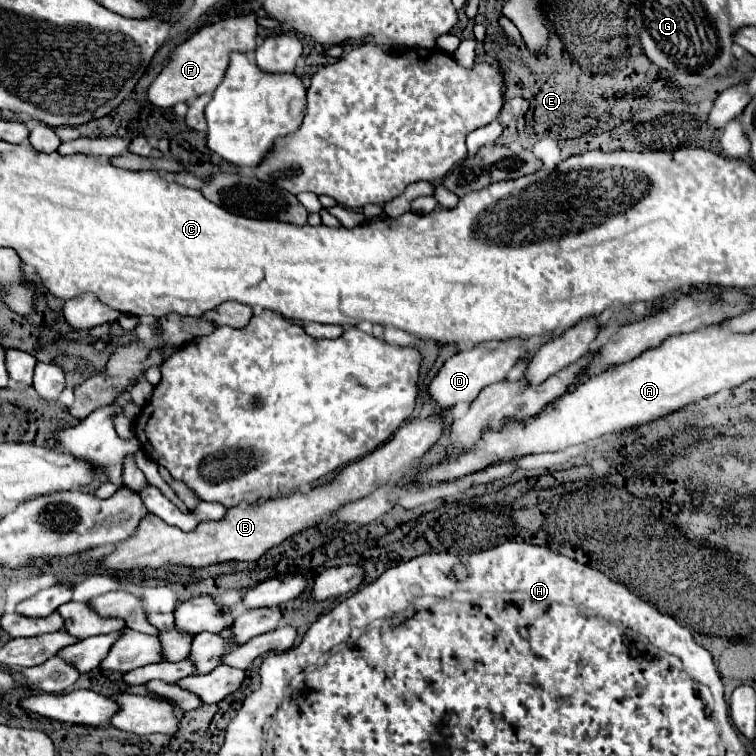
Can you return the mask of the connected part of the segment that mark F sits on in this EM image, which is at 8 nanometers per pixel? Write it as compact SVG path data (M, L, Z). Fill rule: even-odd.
M253 14L225 18L211 26L201 28L199 32L195 32L189 40L181 42L171 52L169 62L163 66L161 74L153 80L153 84L147 90L149 102L157 108L171 108L179 102L189 102L201 94L215 92L217 84L225 76L225 70L229 64L229 54L233 50L243 52L243 54L253 52L257 48L255 36L257 36L257 22L255 22Z

